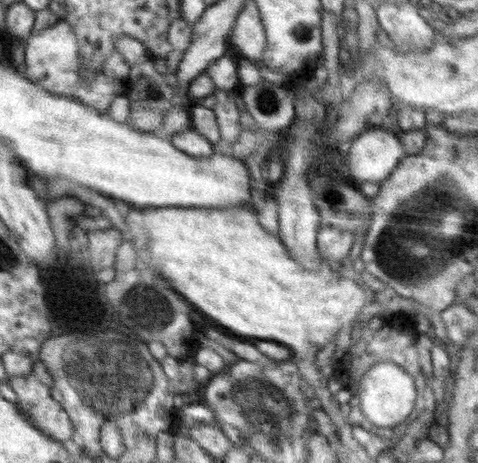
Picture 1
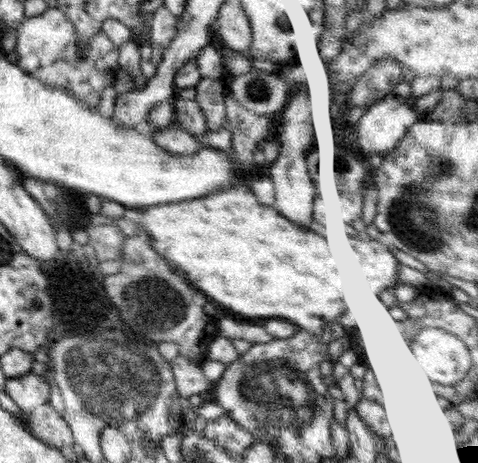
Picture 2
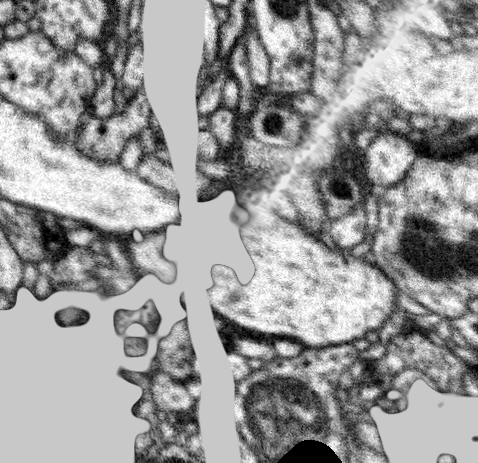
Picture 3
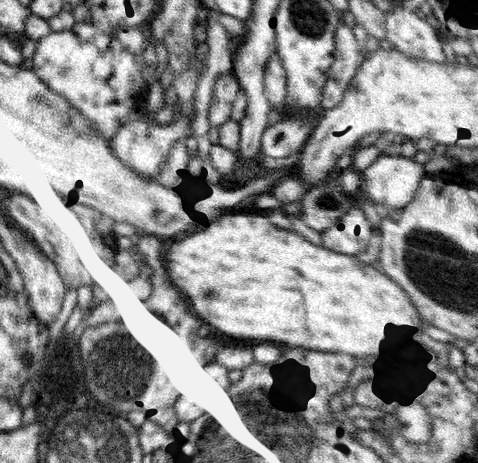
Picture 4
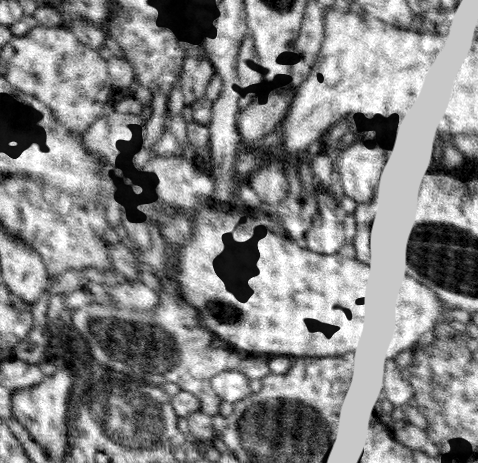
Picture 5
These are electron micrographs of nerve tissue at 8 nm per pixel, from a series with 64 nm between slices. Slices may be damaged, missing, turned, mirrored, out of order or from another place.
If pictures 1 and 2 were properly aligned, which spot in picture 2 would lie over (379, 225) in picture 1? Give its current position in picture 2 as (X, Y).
(388, 196)

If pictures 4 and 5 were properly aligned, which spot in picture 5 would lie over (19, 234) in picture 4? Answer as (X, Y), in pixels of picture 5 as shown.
(7, 219)

